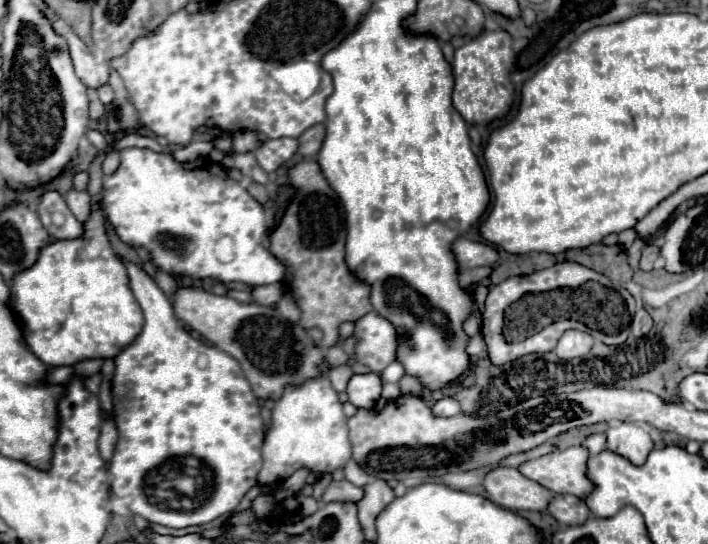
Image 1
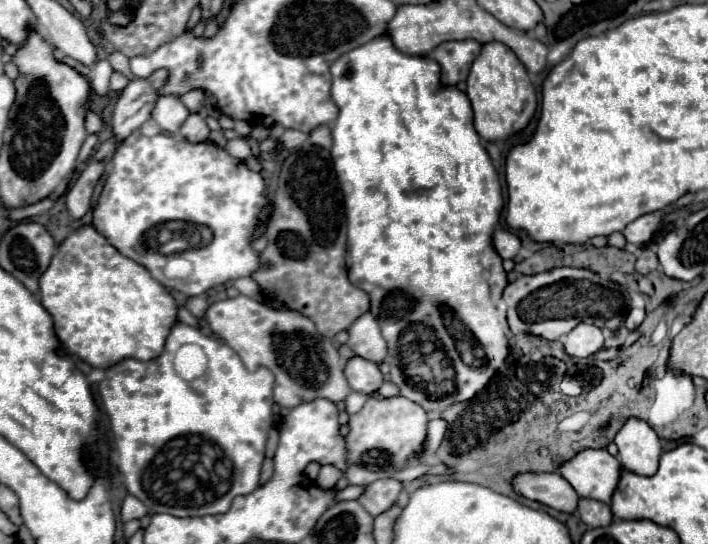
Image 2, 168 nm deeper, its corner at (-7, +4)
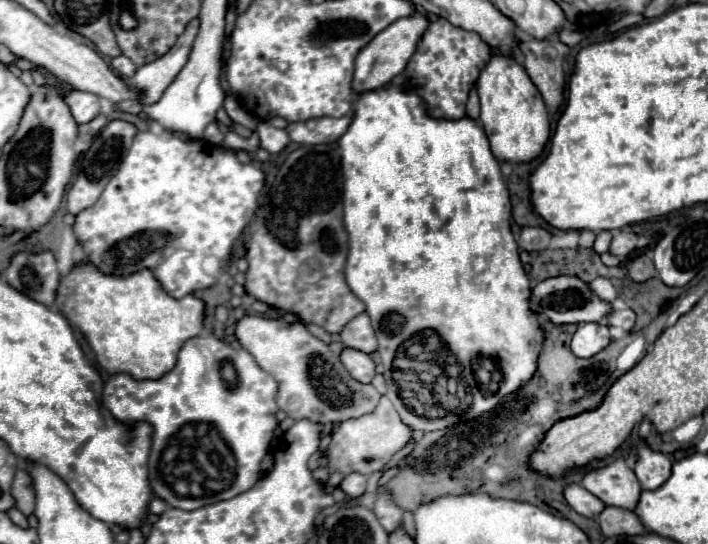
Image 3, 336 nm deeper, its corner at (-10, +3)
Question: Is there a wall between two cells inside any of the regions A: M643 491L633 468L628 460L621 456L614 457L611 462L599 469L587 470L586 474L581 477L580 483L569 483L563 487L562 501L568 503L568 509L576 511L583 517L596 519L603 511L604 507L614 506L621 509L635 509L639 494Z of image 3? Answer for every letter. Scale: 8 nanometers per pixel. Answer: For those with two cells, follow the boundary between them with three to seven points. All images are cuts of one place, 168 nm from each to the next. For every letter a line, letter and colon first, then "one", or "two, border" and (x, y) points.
A: two, border (579, 483), (593, 494), (606, 506)

